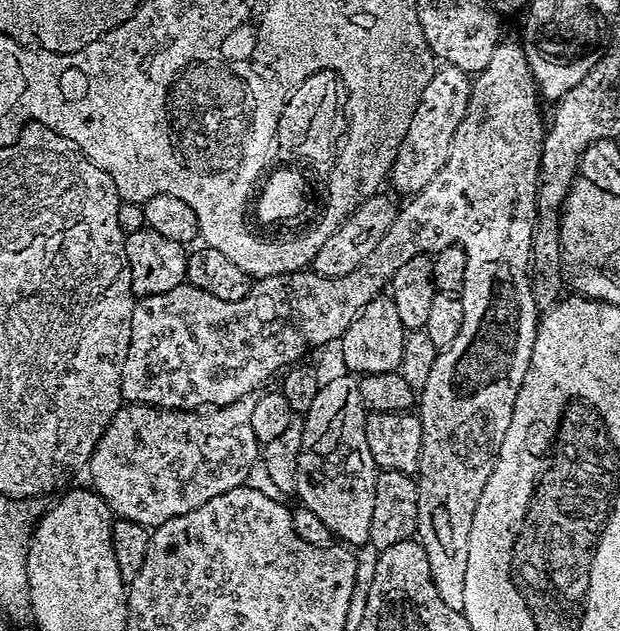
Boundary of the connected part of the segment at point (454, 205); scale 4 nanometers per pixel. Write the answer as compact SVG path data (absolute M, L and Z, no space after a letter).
M503 41L496 45L496 53L487 67L473 76L470 85L470 100L468 109L464 113L464 121L456 129L456 133L450 142L448 149L448 161L444 161L444 169L424 185L424 189L409 200L405 208L399 210L397 219L392 221L388 233L360 261L352 273L344 273L344 277L320 277L313 270L289 271L283 275L273 275L251 282L250 291L240 301L220 301L220 297L212 297L212 293L204 293L204 289L196 289L189 285L183 285L176 289L168 289L168 293L156 293L155 295L143 295L135 302L132 313L132 337L128 345L128 357L124 361L122 370L122 397L126 403L142 403L146 407L161 407L164 411L197 411L199 409L217 409L228 405L237 399L243 399L246 395L254 395L261 383L266 383L274 374L297 364L302 354L309 347L322 347L325 343L341 340L343 333L356 321L360 309L368 305L368 301L379 298L389 288L392 277L404 261L412 261L417 255L429 255L431 257L439 251L449 247L461 247L466 254L466 268L464 269L464 285L460 292L460 298L464 305L464 313L468 318L460 329L460 337L452 341L452 345L445 351L440 351L436 357L436 365L432 365L432 374L424 389L420 392L420 398L416 403L416 414L422 422L422 456L418 462L416 478L418 480L418 529L416 538L424 545L424 553L428 553L428 565L432 569L432 581L436 585L436 593L444 600L448 609L461 611L464 609L464 573L468 573L468 537L472 533L472 517L476 513L476 505L480 501L480 493L484 493L484 485L488 485L488 477L492 477L492 469L498 460L500 445L504 445L504 433L508 433L508 425L512 425L512 409L516 405L516 393L520 393L520 385L524 381L524 373L528 373L532 361L532 345L538 332L538 320L540 308L534 300L534 294L530 288L530 276L532 274L532 241L534 240L534 223L538 219L538 158L542 155L542 141L544 138L544 123L542 127L542 107L538 86L530 72L527 58L524 57L524 49L521 42Z

